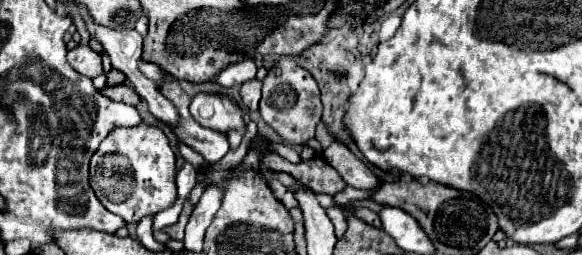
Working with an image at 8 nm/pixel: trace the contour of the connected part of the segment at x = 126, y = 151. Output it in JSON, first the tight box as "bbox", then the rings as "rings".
{"bbox":[90,123,176,223],"rings":[[[142,123],[140,127],[112,131],[112,135],[100,143],[90,161],[90,185],[108,211],[122,217],[126,223],[138,223],[142,217],[156,215],[176,201],[176,171],[176,155],[168,145],[168,137],[158,127]]]}

